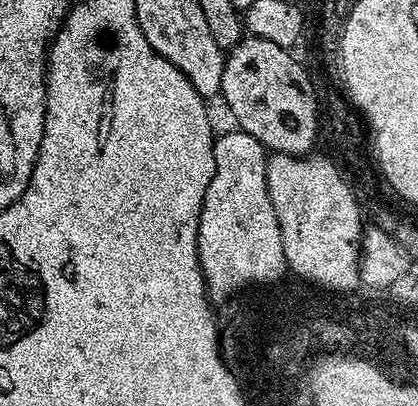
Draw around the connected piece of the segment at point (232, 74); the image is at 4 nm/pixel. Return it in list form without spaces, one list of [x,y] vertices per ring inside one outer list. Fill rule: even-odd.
[[[255,37],[241,39],[238,46],[227,52],[220,95],[229,113],[236,118],[235,126],[250,133],[250,137],[257,139],[269,152],[305,156],[315,148],[312,146],[316,143],[316,131],[321,130],[320,105],[307,66],[296,61],[289,48]]]

